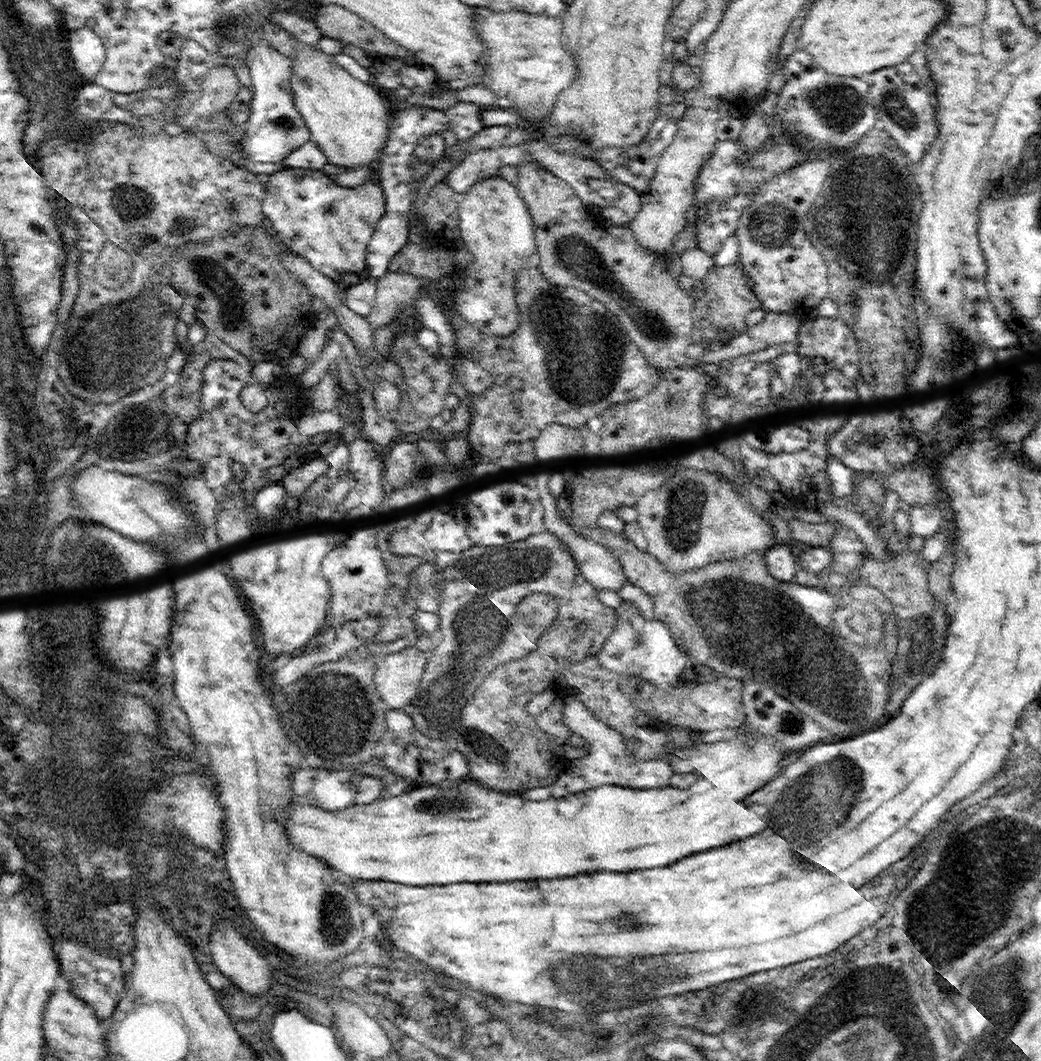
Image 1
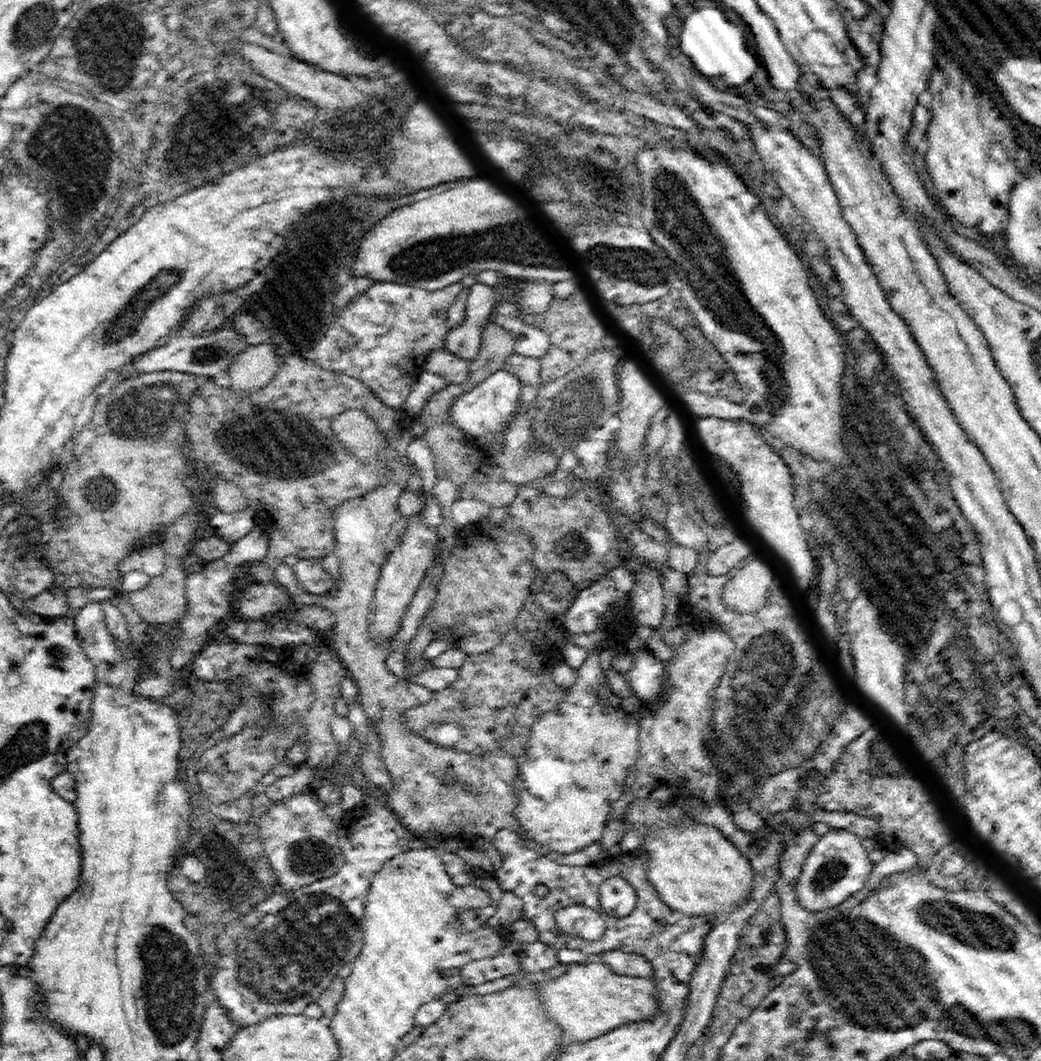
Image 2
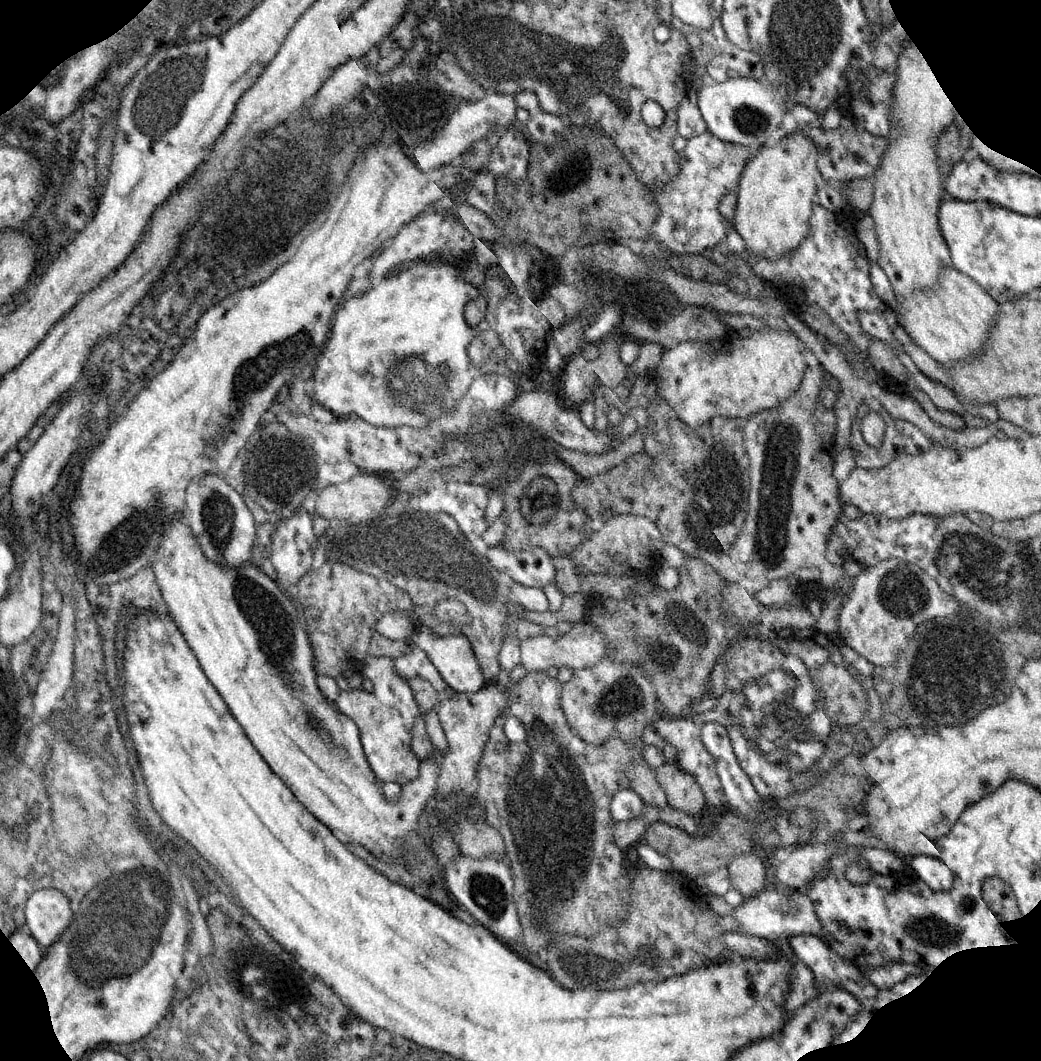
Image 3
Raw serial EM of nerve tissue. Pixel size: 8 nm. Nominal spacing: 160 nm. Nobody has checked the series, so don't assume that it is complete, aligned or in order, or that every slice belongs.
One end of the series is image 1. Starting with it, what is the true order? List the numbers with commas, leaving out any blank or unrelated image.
1, 3, 2

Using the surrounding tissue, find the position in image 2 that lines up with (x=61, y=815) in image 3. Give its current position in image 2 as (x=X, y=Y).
(x=420, y=15)

